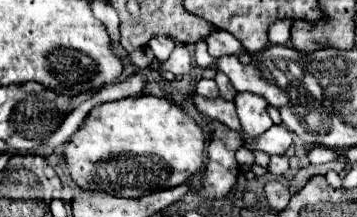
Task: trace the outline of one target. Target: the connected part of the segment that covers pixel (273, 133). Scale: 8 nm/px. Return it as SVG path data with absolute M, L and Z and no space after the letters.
M282 124L280 126L272 126L258 140L250 140L244 132L242 132L242 136L246 138L246 148L248 150L264 150L268 154L286 154L286 150L294 144L292 132L286 130Z

